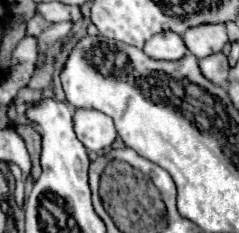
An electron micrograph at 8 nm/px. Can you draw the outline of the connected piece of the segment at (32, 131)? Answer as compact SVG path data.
M18 124L16 126L16 132L24 138L26 142L26 148L28 148L28 154L32 158L32 176L34 180L40 176L42 172L42 166L40 166L40 152L42 152L42 136L40 132L34 128L34 126L24 126L24 124Z

